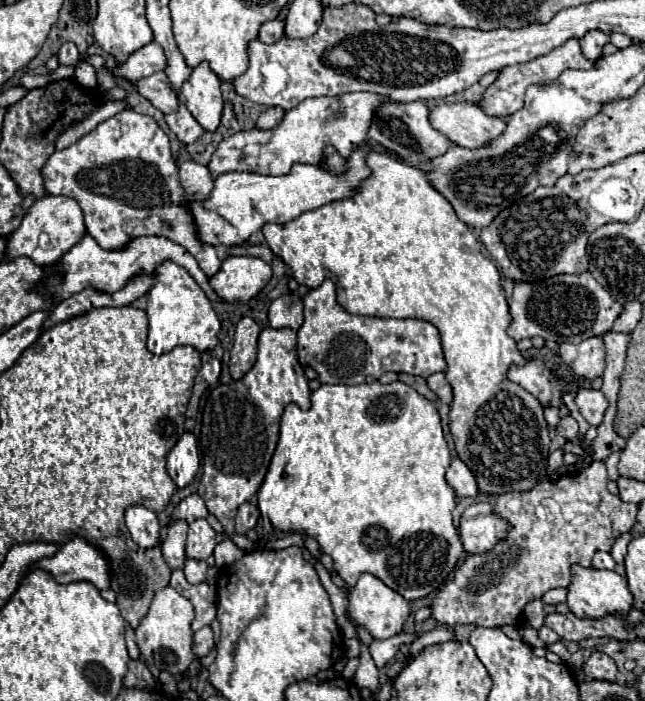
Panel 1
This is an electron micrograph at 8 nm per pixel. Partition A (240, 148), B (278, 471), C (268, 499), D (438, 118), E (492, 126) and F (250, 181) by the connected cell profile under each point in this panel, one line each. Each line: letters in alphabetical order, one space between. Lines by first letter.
A
B C
D E
F

